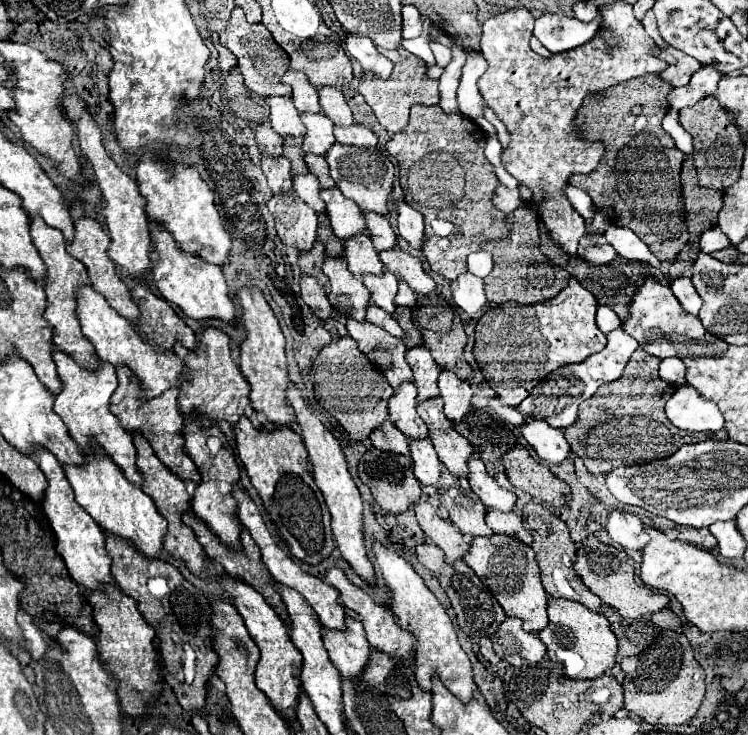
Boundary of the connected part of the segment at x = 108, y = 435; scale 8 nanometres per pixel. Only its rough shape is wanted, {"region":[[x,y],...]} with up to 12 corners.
{"region":[[55,351],[63,383],[53,409],[85,455],[99,445],[131,485],[143,487],[133,437],[109,411],[117,387]]}

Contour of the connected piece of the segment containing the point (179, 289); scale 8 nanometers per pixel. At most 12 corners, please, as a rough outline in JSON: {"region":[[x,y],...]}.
{"region":[[151,223],[153,279],[185,317],[235,325],[223,271]]}

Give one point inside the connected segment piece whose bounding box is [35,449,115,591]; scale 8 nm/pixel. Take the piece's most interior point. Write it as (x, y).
(81, 543)

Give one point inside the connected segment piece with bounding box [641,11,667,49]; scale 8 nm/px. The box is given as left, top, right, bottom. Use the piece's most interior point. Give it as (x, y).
(648, 21)

